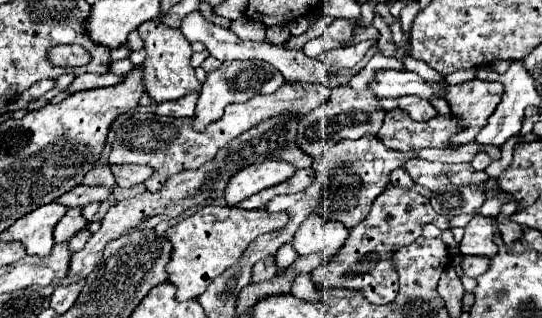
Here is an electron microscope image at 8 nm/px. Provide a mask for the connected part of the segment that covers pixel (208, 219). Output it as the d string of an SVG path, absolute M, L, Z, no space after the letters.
M205 206L197 214L171 226L165 232L165 238L171 242L173 252L165 270L167 282L171 282L177 288L175 298L179 302L185 302L201 296L219 274L223 274L231 264L235 264L241 258L245 246L249 246L257 236L277 226L285 226L285 222L285 214L269 214L267 210Z

